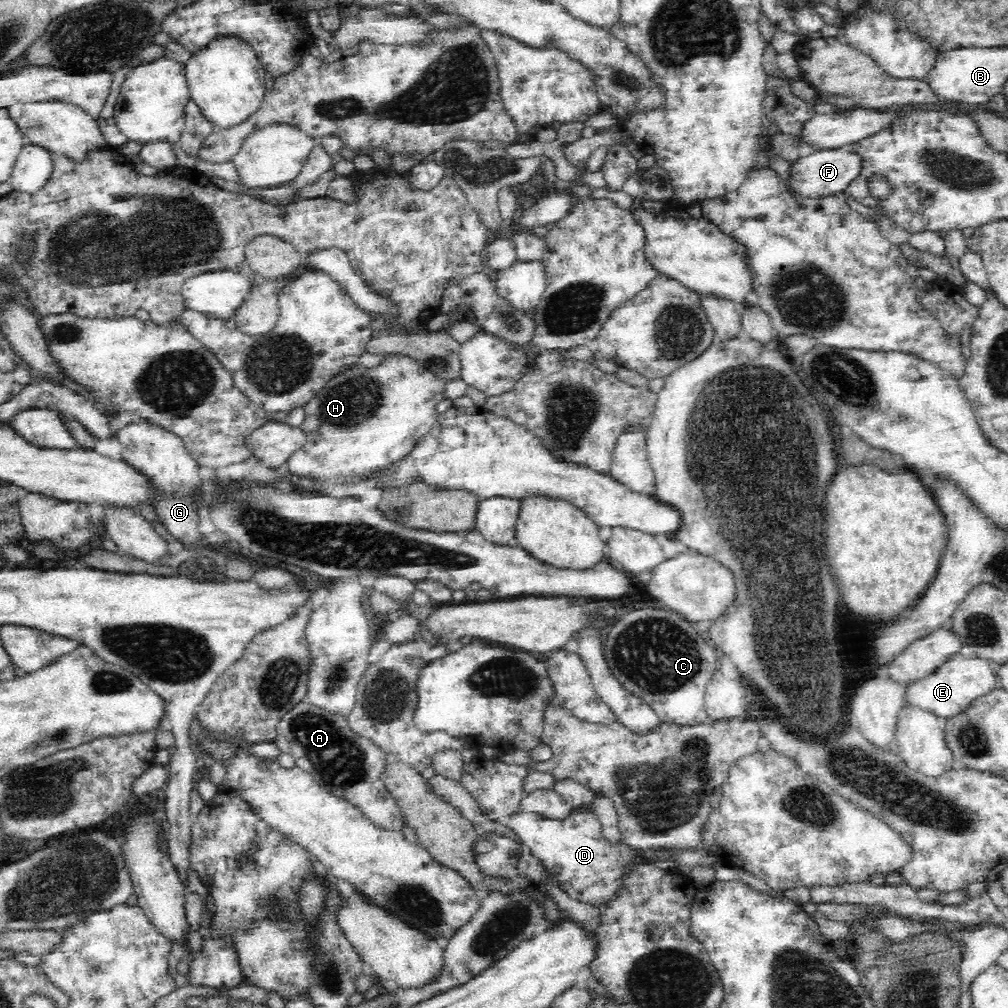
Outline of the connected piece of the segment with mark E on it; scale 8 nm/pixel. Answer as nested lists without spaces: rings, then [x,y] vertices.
[[[960,652],[950,656],[944,664],[938,665],[938,668],[932,673],[928,673],[927,676],[908,683],[905,692],[910,706],[932,712],[936,716],[946,719],[948,716],[962,712],[976,698],[996,688],[998,688],[998,681],[995,676],[993,660],[982,657],[966,657]]]

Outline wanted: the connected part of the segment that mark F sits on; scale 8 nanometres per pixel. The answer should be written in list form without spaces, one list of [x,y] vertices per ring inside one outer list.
[[[822,148],[804,153],[791,170],[790,187],[794,193],[806,194],[808,197],[824,197],[840,194],[849,184],[861,175],[865,167],[864,156],[856,148]]]

